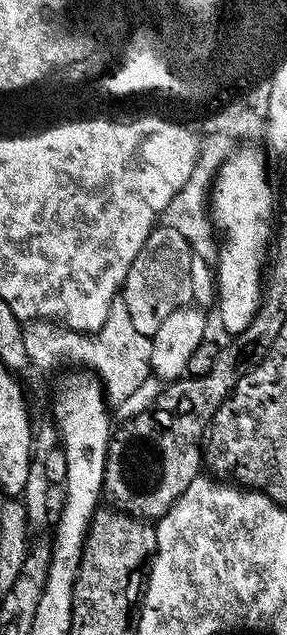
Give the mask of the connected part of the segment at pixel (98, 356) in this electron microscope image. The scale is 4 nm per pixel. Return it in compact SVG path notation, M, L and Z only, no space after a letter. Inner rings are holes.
M122 297L112 301L107 317L102 327L87 341L86 349L82 355L85 363L94 367L98 379L109 402L119 404L135 392L145 379L151 376L150 351L152 340L137 331L130 320L130 311Z

